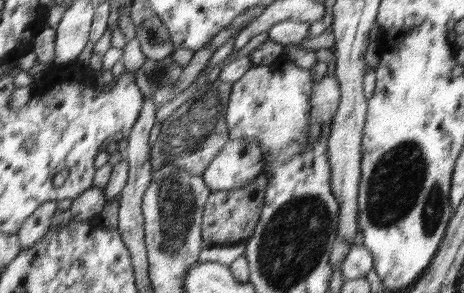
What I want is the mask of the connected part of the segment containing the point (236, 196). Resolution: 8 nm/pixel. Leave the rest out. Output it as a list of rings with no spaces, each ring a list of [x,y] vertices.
[[[263,172],[240,189],[211,192],[202,220],[202,242],[206,248],[238,244],[252,236],[263,210],[267,184],[268,178]]]

